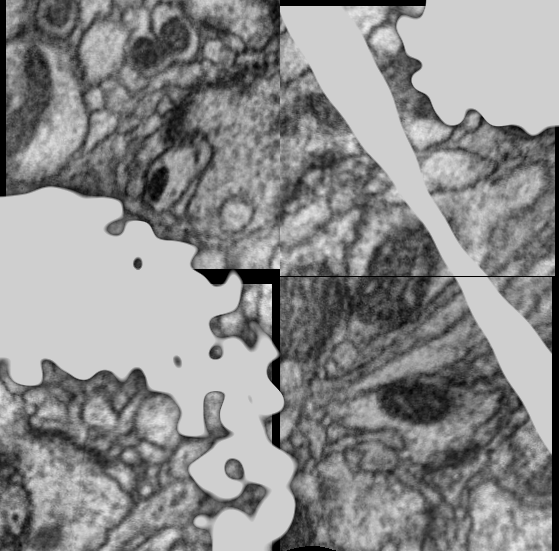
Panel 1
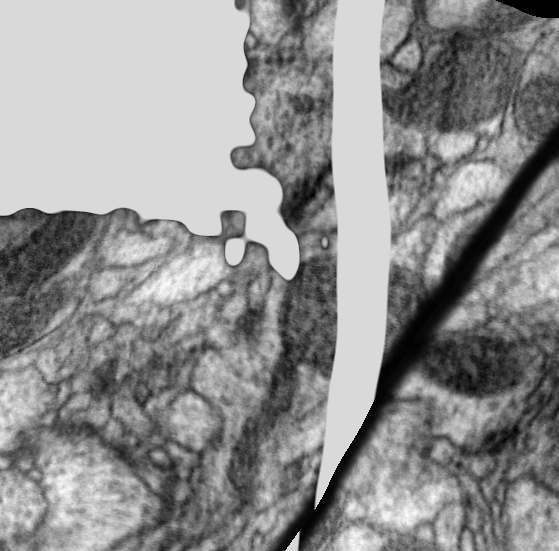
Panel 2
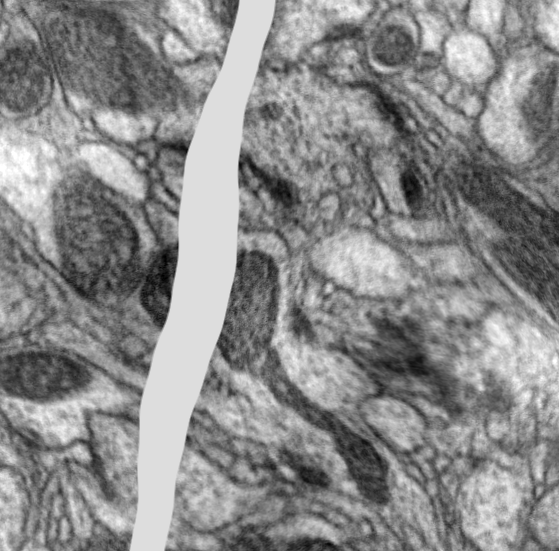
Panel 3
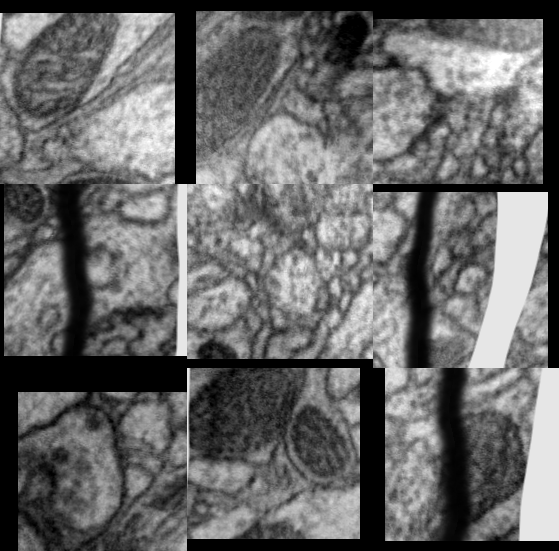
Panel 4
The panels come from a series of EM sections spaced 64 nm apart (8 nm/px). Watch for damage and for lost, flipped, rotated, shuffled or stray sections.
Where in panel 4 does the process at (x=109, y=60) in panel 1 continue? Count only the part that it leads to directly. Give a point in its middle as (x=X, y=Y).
(x=145, y=428)

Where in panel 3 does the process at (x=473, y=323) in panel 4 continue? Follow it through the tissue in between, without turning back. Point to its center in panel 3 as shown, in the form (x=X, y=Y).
(x=269, y=513)

